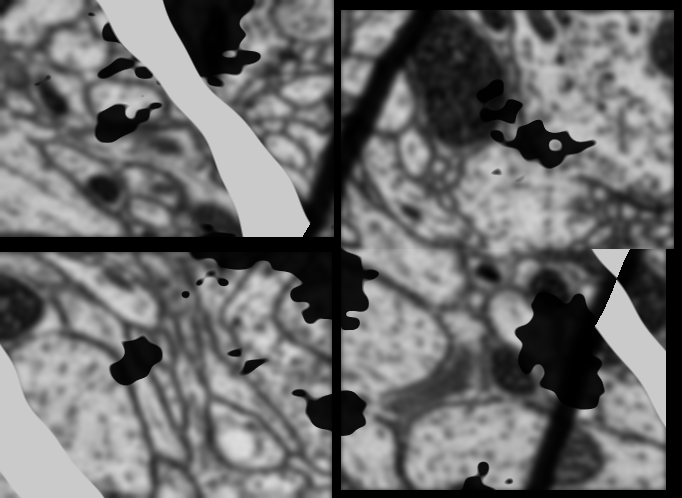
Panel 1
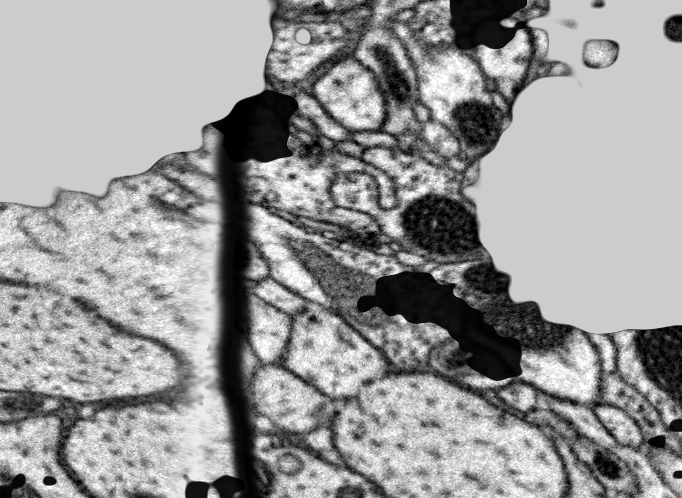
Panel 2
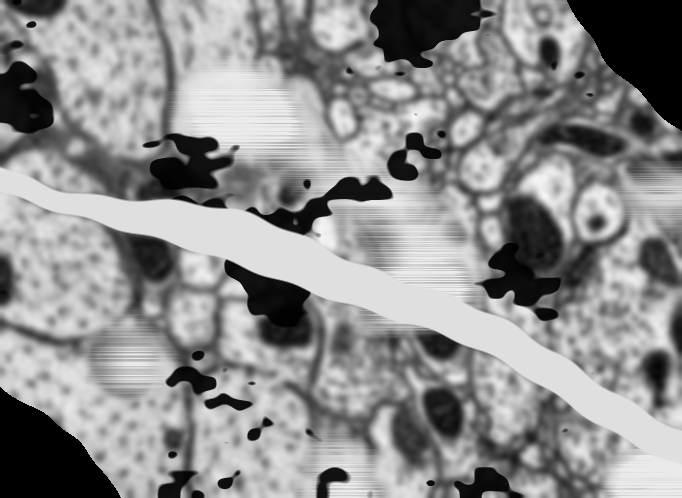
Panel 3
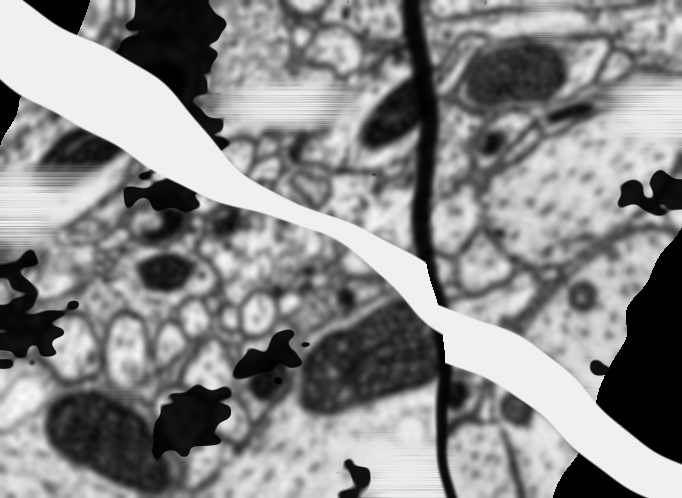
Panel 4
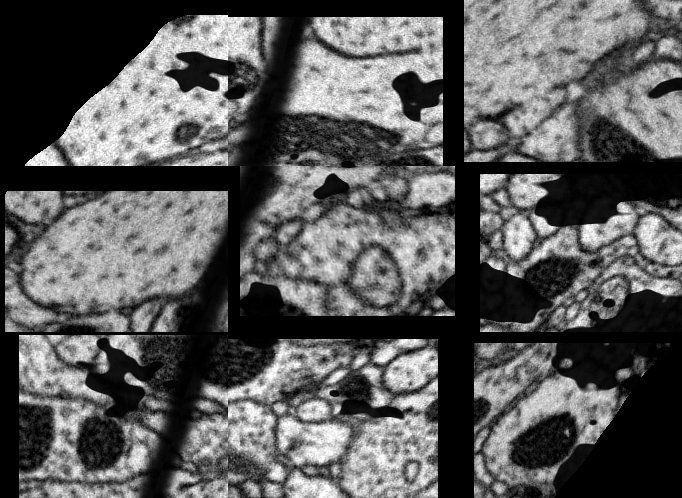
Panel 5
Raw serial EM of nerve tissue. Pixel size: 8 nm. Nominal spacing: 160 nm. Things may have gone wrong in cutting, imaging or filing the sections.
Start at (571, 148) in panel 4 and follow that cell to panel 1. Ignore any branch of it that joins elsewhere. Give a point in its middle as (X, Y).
(78, 424)

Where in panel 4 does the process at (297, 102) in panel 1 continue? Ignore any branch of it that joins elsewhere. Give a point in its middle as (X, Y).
(195, 319)

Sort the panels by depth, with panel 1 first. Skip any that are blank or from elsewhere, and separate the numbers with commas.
1, 3, 2, 5, 4

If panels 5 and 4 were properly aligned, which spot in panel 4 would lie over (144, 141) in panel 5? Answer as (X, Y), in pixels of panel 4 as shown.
(612, 278)

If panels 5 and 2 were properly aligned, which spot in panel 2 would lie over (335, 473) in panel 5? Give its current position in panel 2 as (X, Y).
(480, 61)

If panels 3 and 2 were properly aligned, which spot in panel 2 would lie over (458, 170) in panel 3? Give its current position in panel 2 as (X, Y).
(350, 133)

